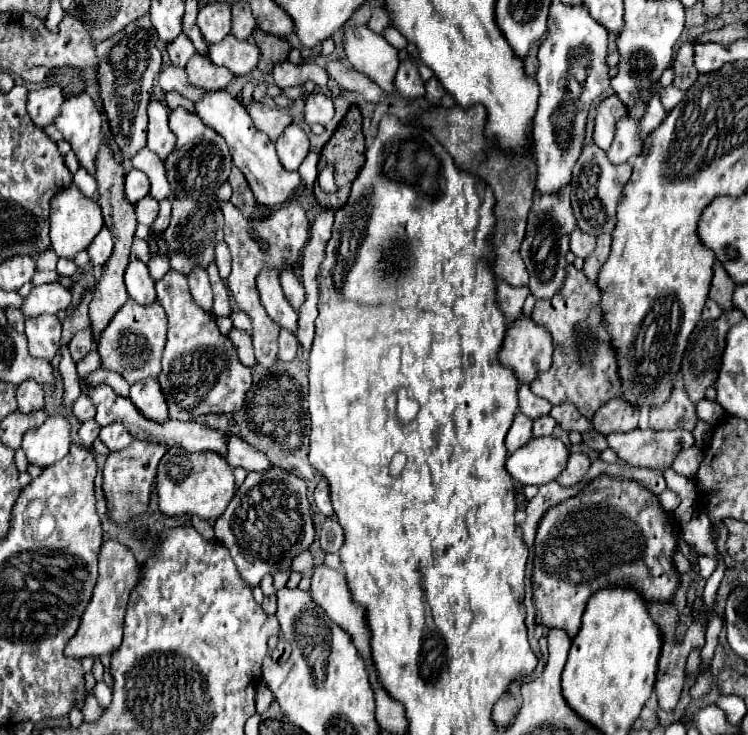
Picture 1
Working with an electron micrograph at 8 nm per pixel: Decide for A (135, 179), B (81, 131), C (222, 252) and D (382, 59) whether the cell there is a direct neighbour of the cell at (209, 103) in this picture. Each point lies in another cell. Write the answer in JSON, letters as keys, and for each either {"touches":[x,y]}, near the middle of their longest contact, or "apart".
{"A":"apart","B":"apart","C":"apart","D":"apart"}

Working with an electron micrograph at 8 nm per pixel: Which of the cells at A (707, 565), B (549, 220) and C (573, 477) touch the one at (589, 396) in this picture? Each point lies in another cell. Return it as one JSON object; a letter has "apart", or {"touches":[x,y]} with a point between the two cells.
{"A":"apart","B":{"touches":[559,289]},"C":"apart"}

